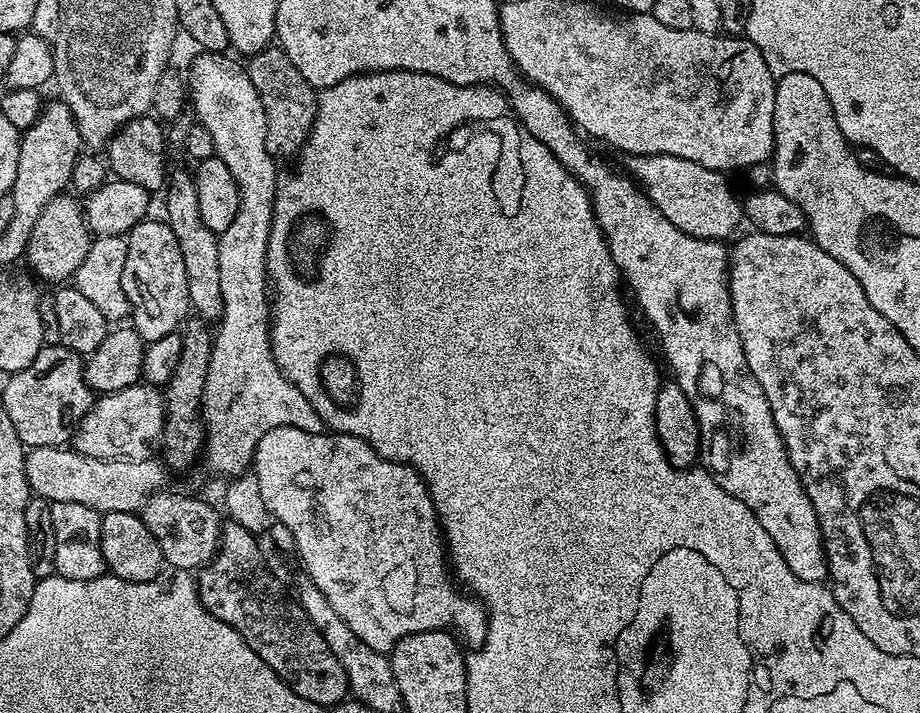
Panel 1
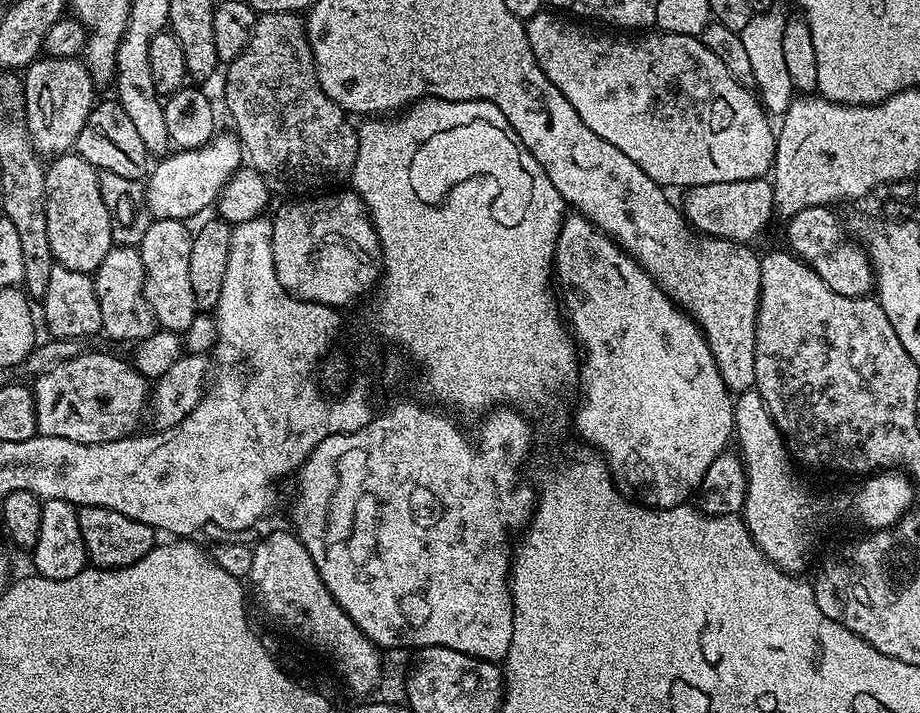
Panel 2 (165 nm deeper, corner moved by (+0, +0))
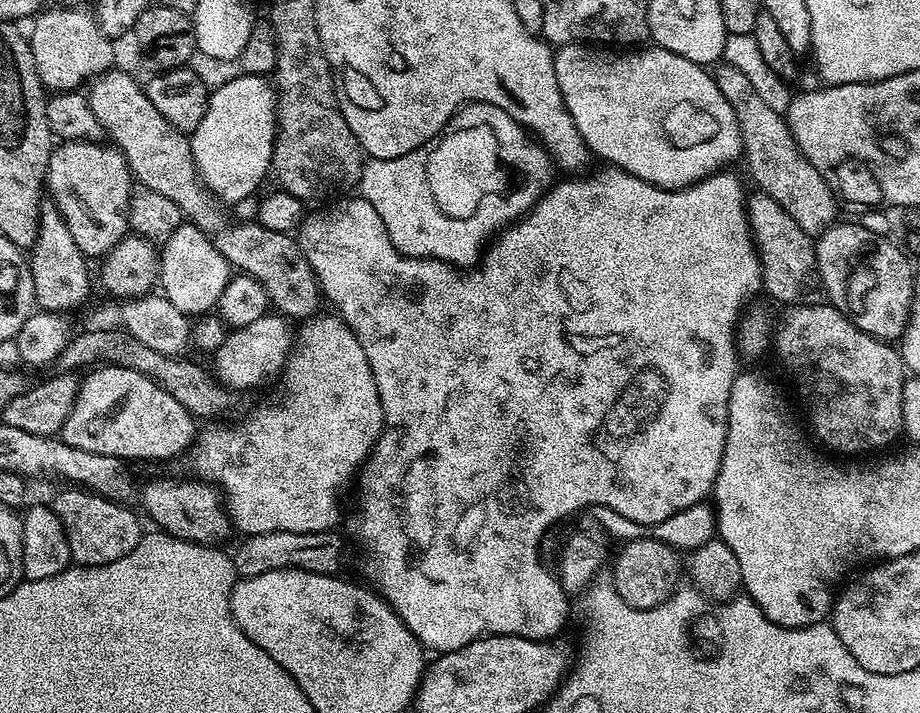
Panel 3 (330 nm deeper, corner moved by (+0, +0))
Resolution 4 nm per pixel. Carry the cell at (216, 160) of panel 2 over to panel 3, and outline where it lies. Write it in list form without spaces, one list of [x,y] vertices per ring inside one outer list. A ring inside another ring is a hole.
[[[236,74],[221,88],[213,87],[206,114],[190,139],[196,172],[213,196],[231,206],[247,195],[257,194],[259,184],[272,166],[276,141],[275,87],[263,76],[247,74]]]

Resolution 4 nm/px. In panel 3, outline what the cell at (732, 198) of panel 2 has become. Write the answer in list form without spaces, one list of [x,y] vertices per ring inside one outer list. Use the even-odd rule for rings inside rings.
[[[756,190],[747,197],[746,207],[748,210],[748,224],[752,227],[752,240],[756,243],[756,252],[760,256],[760,267],[762,269],[762,288],[766,293],[769,292],[778,303],[783,306],[792,306],[801,299],[800,296],[804,292],[804,287],[808,284],[808,275],[816,272],[816,245],[813,237],[802,230],[802,226],[798,226],[798,222],[794,222],[794,218],[790,218],[790,214],[786,214],[786,210],[782,210],[782,206],[778,206],[778,202],[774,202],[774,198],[770,198],[766,193]]]

